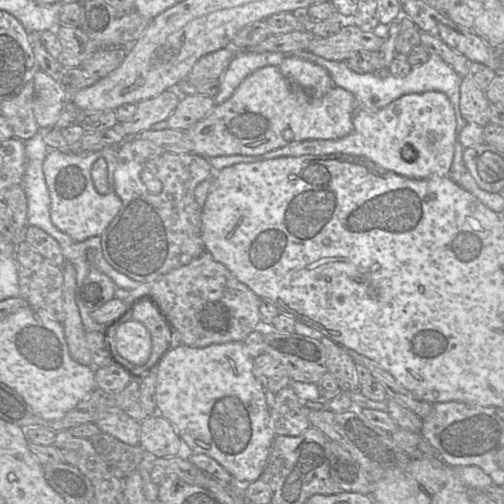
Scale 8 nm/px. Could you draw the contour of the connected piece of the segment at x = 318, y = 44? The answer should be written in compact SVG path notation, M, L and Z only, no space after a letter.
M346 22L339 32L332 36L315 38L308 47L307 51L330 61L344 61L359 51L378 51L384 39L377 36L372 31L363 31L356 25Z

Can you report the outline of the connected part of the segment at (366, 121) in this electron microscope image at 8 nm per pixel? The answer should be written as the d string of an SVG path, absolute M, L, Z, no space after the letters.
M445 93L406 94L377 112L357 111L353 132L364 139L363 156L385 170L409 179L444 177L450 173L457 143L456 116Z

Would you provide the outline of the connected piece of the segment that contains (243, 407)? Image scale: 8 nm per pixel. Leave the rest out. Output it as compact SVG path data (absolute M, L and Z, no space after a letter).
M242 342L213 344L204 348L172 345L159 360L155 373L159 415L171 422L185 444L193 452L216 460L240 484L260 479L276 433L271 427L265 389L254 374L253 359Z

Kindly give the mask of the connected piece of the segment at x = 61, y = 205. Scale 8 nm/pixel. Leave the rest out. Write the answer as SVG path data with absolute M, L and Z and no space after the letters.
M108 147L96 152L78 153L70 150L49 150L43 172L50 195L52 223L74 241L100 236L122 208L121 199L114 192L100 194L94 186L91 169L95 161L103 158L107 163L108 180L113 186L113 173L117 166L117 150Z

